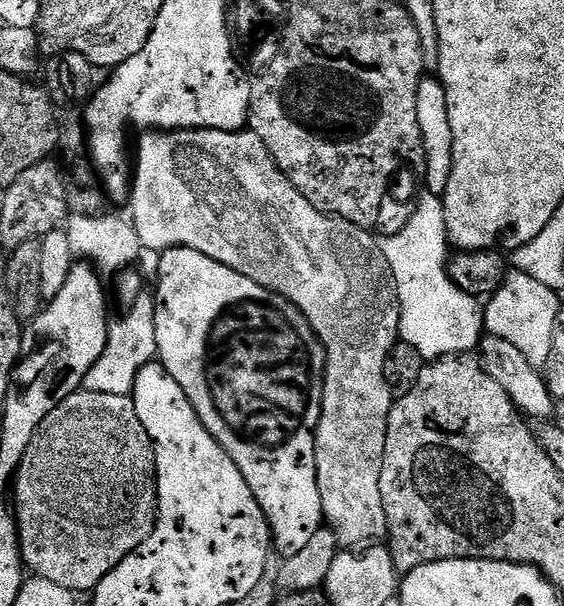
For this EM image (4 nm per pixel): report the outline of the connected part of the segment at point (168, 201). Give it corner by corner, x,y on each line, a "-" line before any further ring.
200,127
193,131
156,131
148,130
139,139
139,156
133,159
133,182
131,185
131,194
129,196
129,208
131,214
129,220
135,227
137,237
140,238
142,246
147,251
155,251
154,253
162,253
170,249
170,247
188,247
197,253
205,253
205,257
213,257
213,261
217,261
221,265
225,265
229,269
233,269
237,273
241,273
245,277
249,277
249,281
257,281
257,285
261,285
265,289
269,289
273,293
277,293
281,297
285,297
293,305
297,305
297,309
301,309
301,313
309,321
309,325
313,329
313,333
317,333
317,337
321,341
321,345
327,354
327,372
323,378
323,404
321,405
321,417
319,424
315,430
315,460
317,461
317,489
321,493
321,501
323,502
323,518
326,526
336,535
338,542
343,545
355,545
351,543
361,543
360,545
370,544
372,541
379,541
387,534
387,514
385,513
385,505
381,501
381,465
385,457
385,437
387,436
387,422
389,421
389,413
391,412
391,404
393,402
393,388
387,384
385,377
385,357
389,357
389,353
395,348
399,339
399,294
395,288
395,274
391,272
389,261
385,257
385,253
379,247
379,239
368,228
358,227
344,219
336,219
334,215
326,215
324,211
317,210
313,205
309,205
309,201
305,201
305,197
298,191
289,181
289,177
285,177
285,173
273,161
273,157
269,153
269,149
265,149
265,141
261,141
261,137
257,137
257,133
253,133
249,129
241,131
218,131
217,129
209,129
208,127

